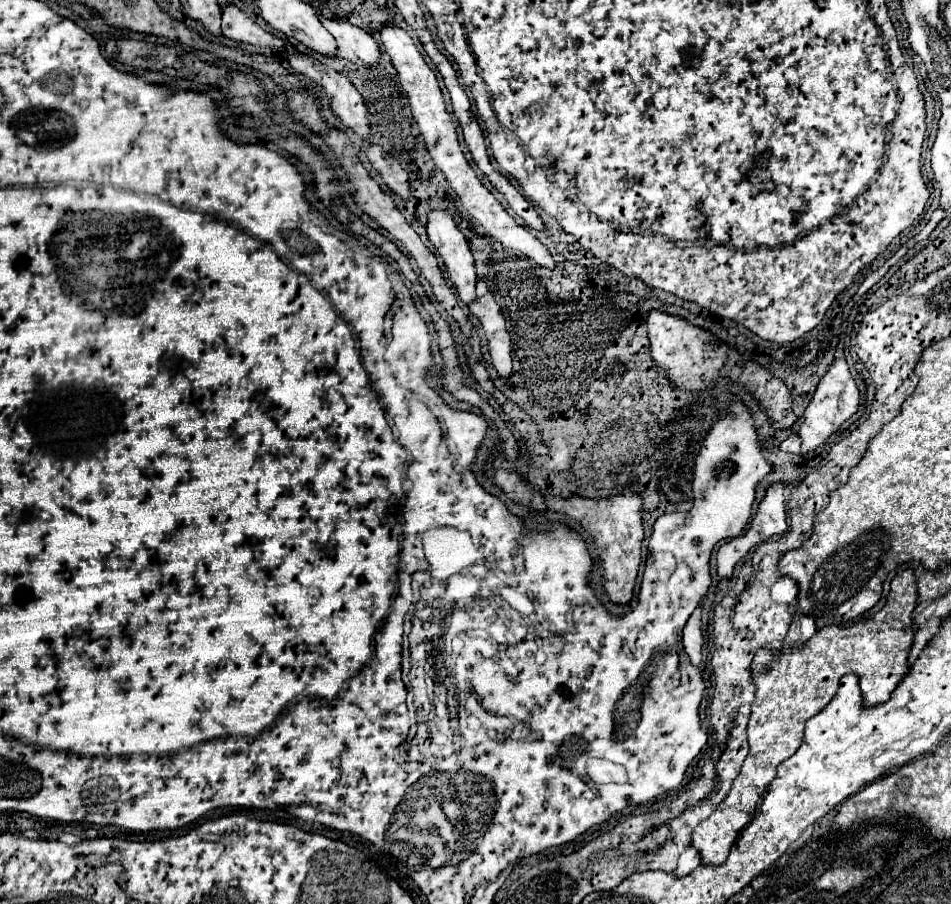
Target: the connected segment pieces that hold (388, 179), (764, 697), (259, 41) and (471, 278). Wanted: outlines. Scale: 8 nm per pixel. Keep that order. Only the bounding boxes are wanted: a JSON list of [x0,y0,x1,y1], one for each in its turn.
[[367,146,409,200],[693,568,917,866],[223,4,285,52],[427,210,477,304]]

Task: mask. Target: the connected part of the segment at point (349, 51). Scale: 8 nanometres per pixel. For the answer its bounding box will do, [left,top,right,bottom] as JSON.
[321,16,381,66]

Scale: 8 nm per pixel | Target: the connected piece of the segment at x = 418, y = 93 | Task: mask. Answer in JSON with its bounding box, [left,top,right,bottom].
[381,26,555,270]

